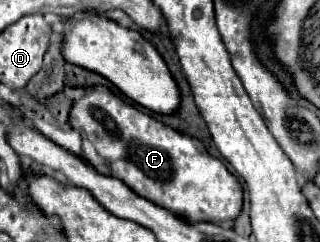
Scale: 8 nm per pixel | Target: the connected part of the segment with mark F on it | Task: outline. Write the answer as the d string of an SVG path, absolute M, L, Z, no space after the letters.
M87 88L85 96L71 110L71 126L83 138L85 160L99 174L123 180L135 194L189 224L227 222L241 214L243 188L221 160L209 156L197 138L179 134L135 106L129 106L109 88Z

